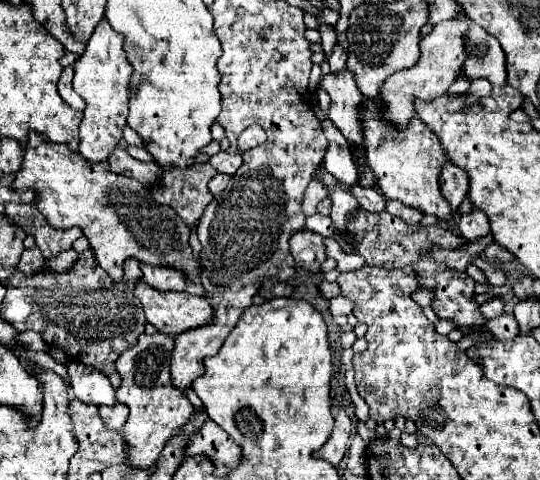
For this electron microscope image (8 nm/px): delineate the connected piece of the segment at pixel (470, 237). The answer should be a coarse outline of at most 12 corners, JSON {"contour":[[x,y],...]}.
{"contour":[[471,210],[459,220],[461,236],[475,242],[489,234],[483,212]]}

